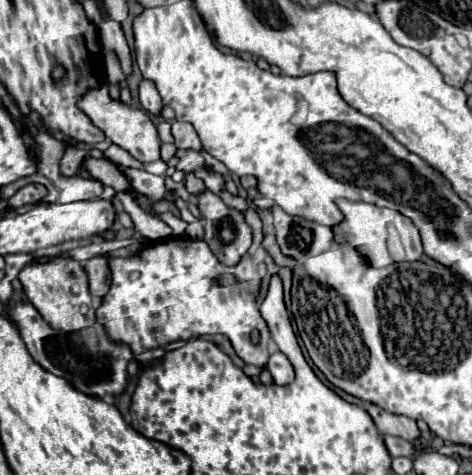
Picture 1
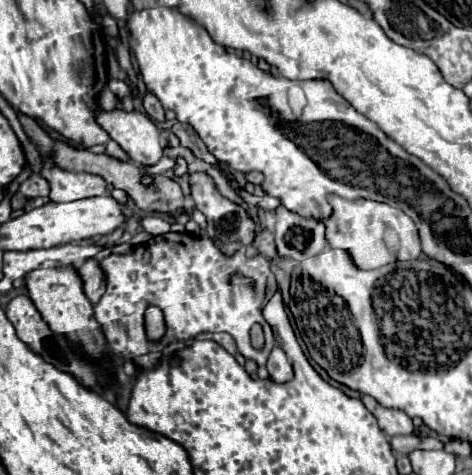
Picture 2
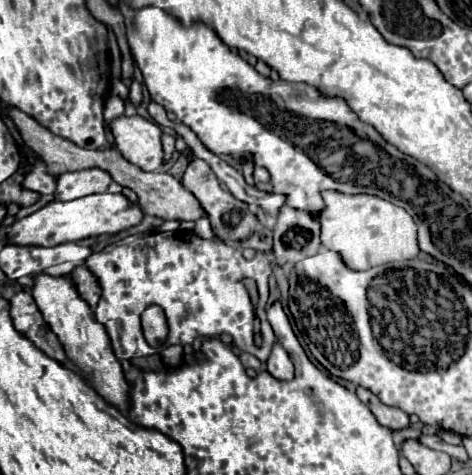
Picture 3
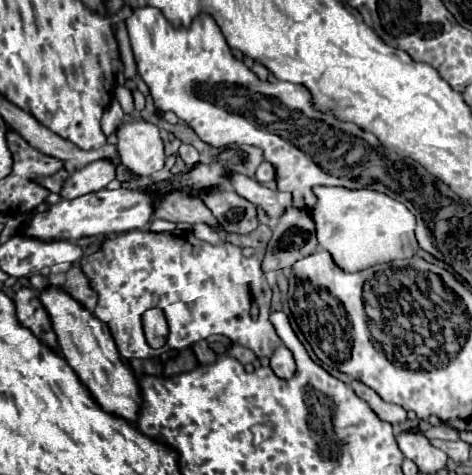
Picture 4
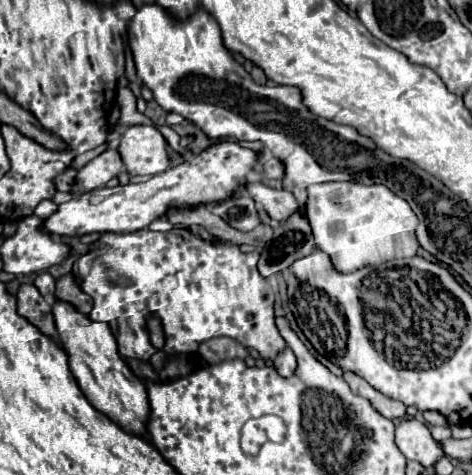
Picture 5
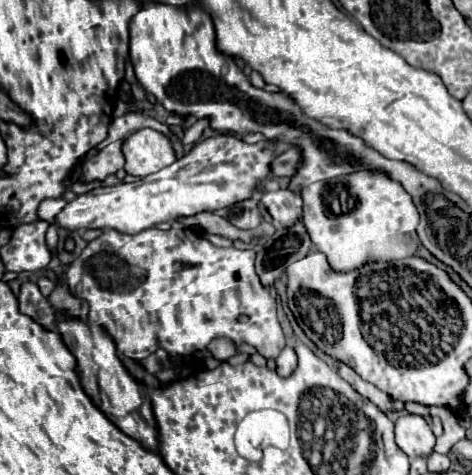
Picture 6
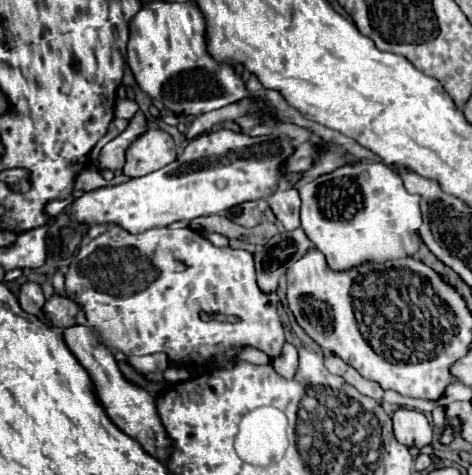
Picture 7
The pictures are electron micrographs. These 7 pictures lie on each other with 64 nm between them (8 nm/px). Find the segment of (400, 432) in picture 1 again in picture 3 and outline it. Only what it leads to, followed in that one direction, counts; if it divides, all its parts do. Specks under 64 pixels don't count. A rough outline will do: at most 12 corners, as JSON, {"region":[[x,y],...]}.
{"region":[[358,386],[356,396],[390,430],[410,424],[400,408],[386,406],[376,394]]}

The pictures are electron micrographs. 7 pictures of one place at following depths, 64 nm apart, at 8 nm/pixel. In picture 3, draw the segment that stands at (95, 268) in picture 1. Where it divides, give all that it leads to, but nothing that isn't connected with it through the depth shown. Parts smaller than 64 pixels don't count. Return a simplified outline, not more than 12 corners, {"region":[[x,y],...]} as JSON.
{"region":[[84,266],[70,272],[80,298],[96,308],[100,298],[98,280]]}

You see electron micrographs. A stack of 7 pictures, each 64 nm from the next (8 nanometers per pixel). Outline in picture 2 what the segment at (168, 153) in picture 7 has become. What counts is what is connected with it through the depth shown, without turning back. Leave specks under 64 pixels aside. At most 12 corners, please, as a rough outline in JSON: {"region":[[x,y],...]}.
{"region":[[100,110],[96,120],[132,162],[164,156],[146,114]]}

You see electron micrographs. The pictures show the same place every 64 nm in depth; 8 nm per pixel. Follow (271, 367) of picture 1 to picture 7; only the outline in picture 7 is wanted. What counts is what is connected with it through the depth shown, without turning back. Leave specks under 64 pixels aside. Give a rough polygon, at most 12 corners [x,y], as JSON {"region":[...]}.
{"region":[[286,342],[272,358],[280,376],[290,380],[298,370],[298,348]]}

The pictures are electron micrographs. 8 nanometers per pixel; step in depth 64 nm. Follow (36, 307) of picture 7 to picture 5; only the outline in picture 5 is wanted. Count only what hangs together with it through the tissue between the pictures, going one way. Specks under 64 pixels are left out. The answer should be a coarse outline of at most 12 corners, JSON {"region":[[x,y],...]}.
{"region":[[22,284],[18,312],[54,336],[52,304],[34,284]]}

